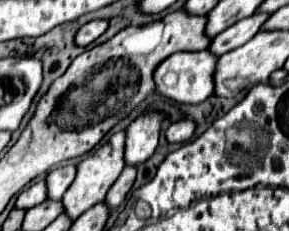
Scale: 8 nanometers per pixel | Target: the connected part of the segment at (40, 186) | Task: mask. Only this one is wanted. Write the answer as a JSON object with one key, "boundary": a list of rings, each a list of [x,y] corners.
{"boundary":[[[42,178],[42,180],[34,182],[32,186],[28,186],[24,192],[20,192],[20,196],[16,200],[16,208],[28,210],[32,206],[42,204],[46,198],[48,198],[48,188],[46,188],[46,180]]]}

